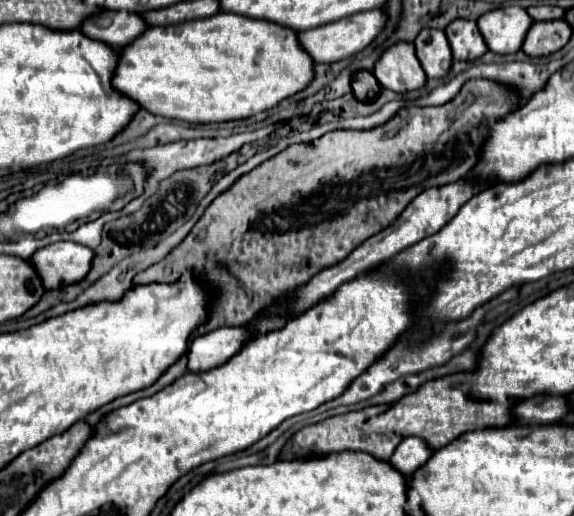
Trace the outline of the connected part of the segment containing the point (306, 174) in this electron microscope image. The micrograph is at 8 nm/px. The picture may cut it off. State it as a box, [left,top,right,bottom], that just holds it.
[133,79,519,339]

